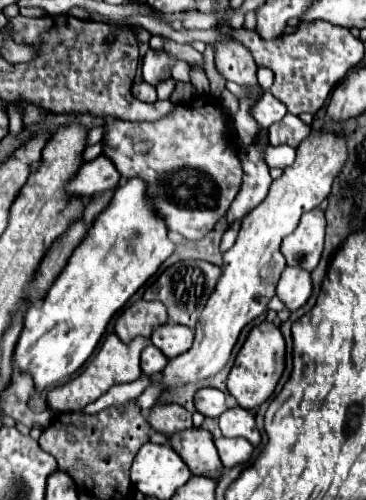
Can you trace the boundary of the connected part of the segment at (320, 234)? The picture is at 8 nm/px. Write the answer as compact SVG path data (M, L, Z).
M312 209L302 215L298 227L282 241L282 255L288 265L302 267L306 271L316 269L324 247L324 227L326 221L320 209Z

